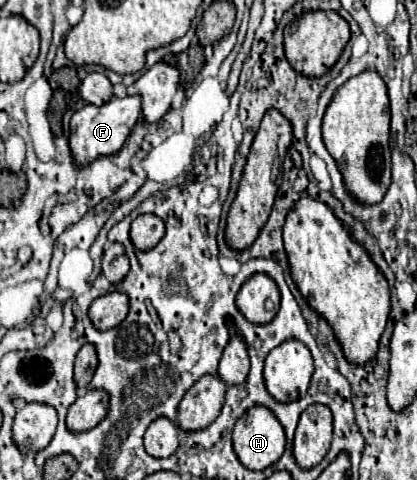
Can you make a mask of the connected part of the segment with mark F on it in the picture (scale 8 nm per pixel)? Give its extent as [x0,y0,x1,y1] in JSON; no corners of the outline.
[69,96,141,164]

